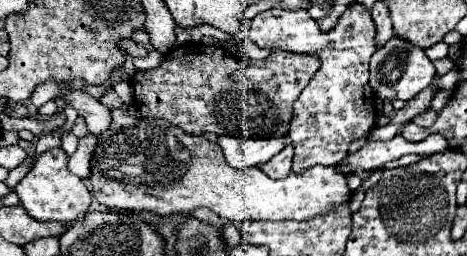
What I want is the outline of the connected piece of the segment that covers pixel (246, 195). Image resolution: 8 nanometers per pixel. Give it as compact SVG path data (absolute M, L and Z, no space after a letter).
M112 110L112 124L100 134L98 146L92 156L92 192L94 198L112 210L132 210L132 212L154 212L154 214L180 214L192 212L198 206L206 206L220 218L232 222L244 220L308 220L320 216L336 206L342 206L352 198L346 174L338 166L310 166L308 170L294 174L290 172L282 180L268 178L260 168L236 170L228 166L224 154L216 142L208 142L204 136L190 136L184 130L164 122L140 116L128 116L126 110Z

